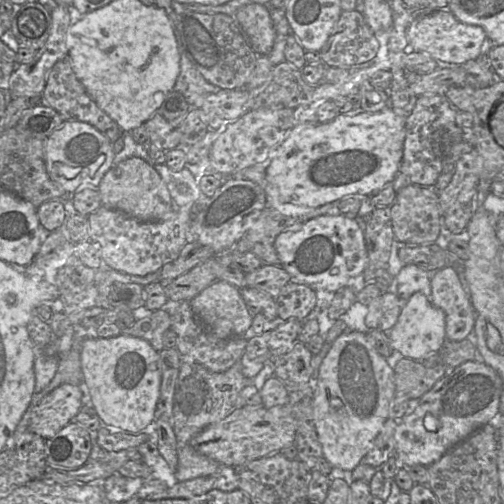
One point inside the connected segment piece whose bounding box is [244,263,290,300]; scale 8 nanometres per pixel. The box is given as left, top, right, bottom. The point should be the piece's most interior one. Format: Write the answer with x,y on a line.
271,279

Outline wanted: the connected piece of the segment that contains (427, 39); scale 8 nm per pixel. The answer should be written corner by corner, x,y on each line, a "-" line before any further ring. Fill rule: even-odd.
449,9
416,18
407,32
407,44
411,50
427,53
437,62
457,66
479,57
481,45
486,38
485,31
481,27
461,23

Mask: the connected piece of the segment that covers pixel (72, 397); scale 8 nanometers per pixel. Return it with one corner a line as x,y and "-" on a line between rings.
70,383
59,385
34,408
30,419
31,431
44,440
55,436
74,421
83,406
82,397
79,386

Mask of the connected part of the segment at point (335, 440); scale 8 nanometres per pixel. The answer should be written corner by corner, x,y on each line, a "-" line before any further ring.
344,332
323,359
313,395
313,420
324,458
333,468
351,472
362,463
396,396
394,371
368,340
367,333

